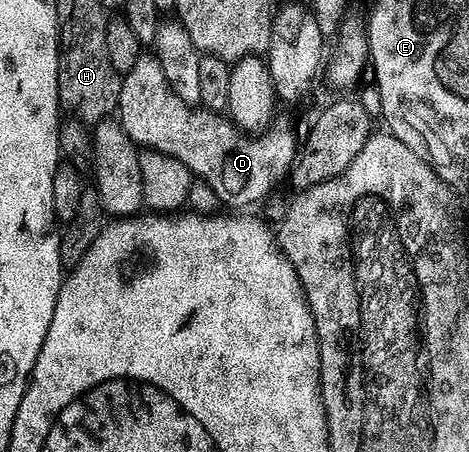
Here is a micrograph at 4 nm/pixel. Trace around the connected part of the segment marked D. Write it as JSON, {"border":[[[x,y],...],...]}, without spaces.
{"border":[[[143,52],[136,60],[136,64],[132,64],[132,68],[122,74],[116,118],[122,123],[124,132],[128,132],[135,146],[176,156],[180,164],[190,169],[193,177],[203,178],[211,186],[212,191],[219,197],[221,205],[226,208],[254,206],[261,198],[268,197],[281,182],[287,181],[296,157],[296,138],[294,142],[294,134],[286,126],[274,124],[265,132],[247,136],[229,120],[218,122],[217,113],[184,104],[184,100],[180,100],[180,96],[176,96],[176,92],[170,90],[168,80],[164,80],[164,72],[160,68],[158,59],[150,52]]]}

